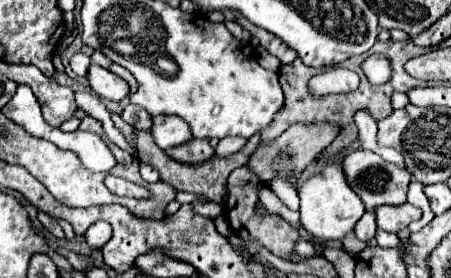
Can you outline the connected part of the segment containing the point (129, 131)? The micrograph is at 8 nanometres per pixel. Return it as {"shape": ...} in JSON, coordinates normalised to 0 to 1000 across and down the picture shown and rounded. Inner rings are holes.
{"shape":[[[248,406],[248,435],[253,435],[253,450],[275,478],[275,489],[279,500],[284,500],[284,511],[288,522],[302,536],[302,518],[297,507],[297,460],[282,446],[262,406]]]}

